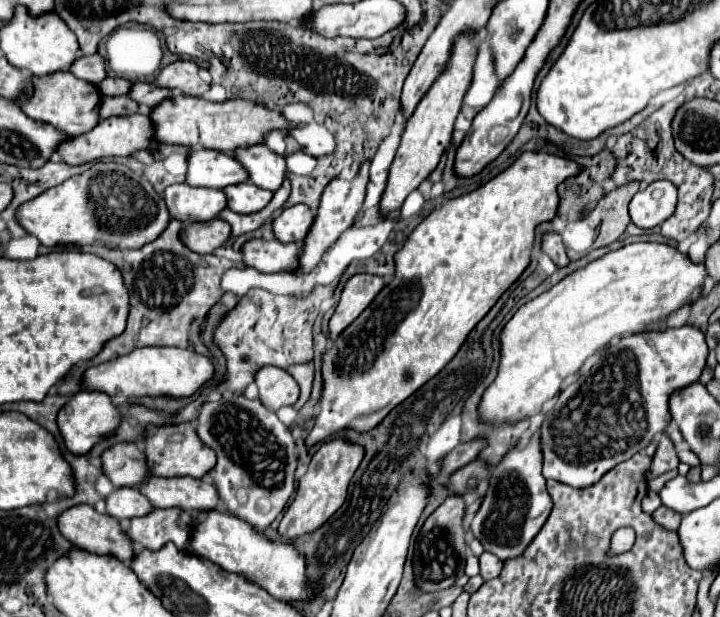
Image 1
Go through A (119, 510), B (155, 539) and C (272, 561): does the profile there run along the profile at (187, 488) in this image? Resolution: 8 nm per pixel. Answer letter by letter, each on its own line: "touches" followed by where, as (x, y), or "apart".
A: touches (144, 496)
B: touches (175, 507)
C: touches (205, 509)

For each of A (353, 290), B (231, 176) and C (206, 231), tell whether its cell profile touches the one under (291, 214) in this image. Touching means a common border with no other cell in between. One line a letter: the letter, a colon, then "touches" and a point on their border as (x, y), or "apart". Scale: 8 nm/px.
A: apart
B: apart
C: apart

